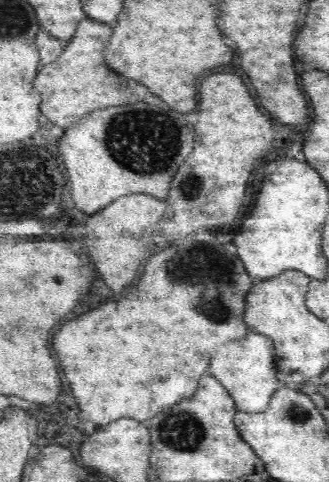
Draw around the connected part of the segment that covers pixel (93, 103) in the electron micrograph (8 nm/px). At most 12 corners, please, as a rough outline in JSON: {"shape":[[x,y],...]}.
{"shape":[[86,16],[38,70],[40,110],[69,128],[87,112],[145,100],[105,66],[113,28]]}

